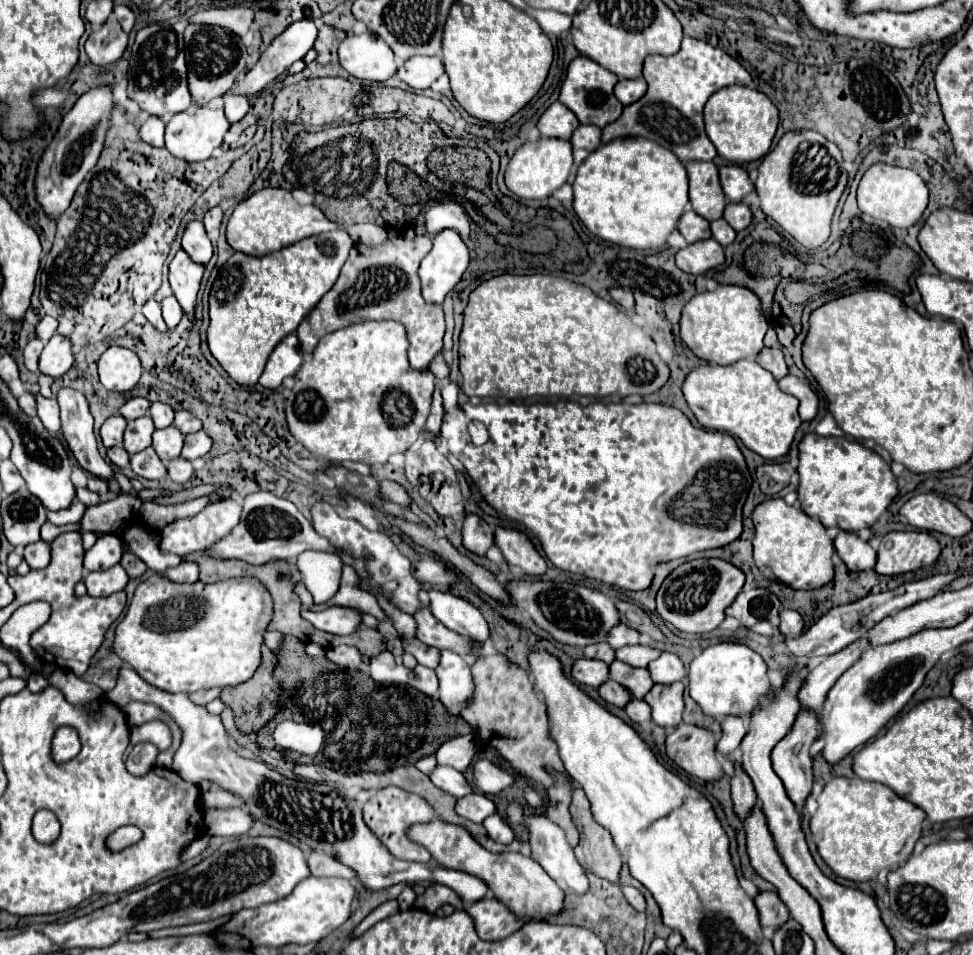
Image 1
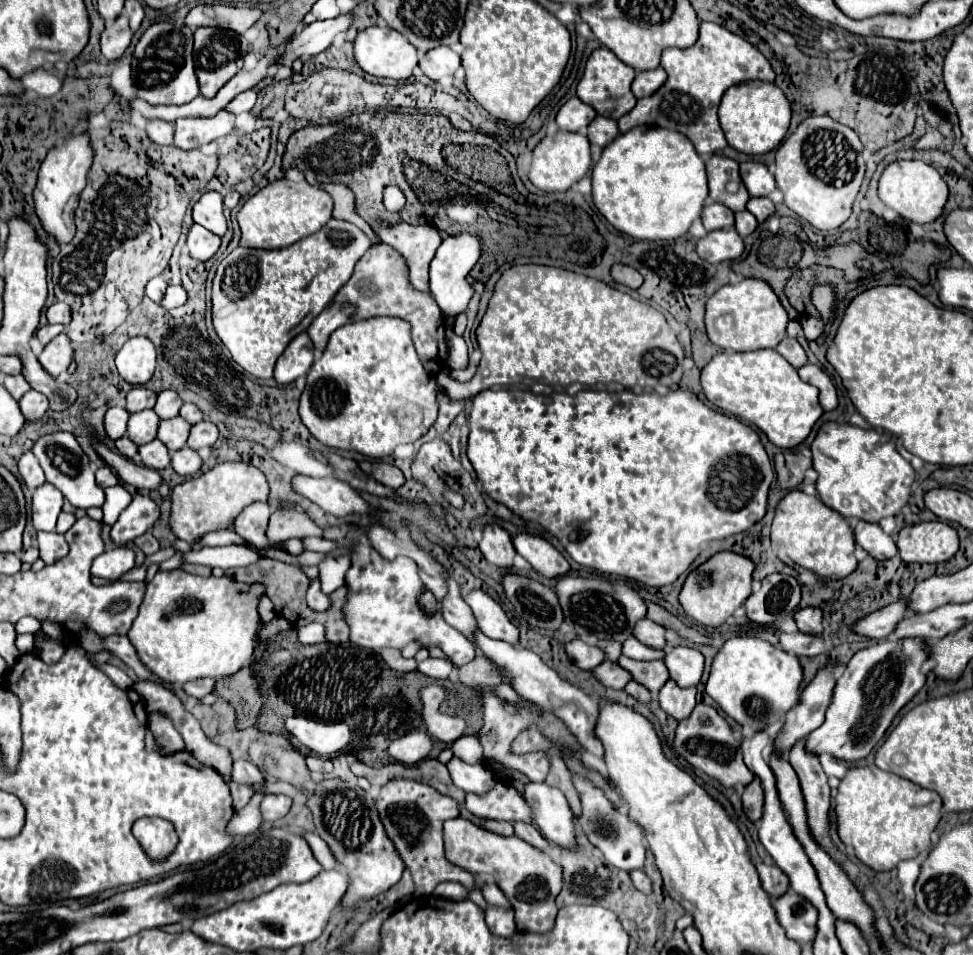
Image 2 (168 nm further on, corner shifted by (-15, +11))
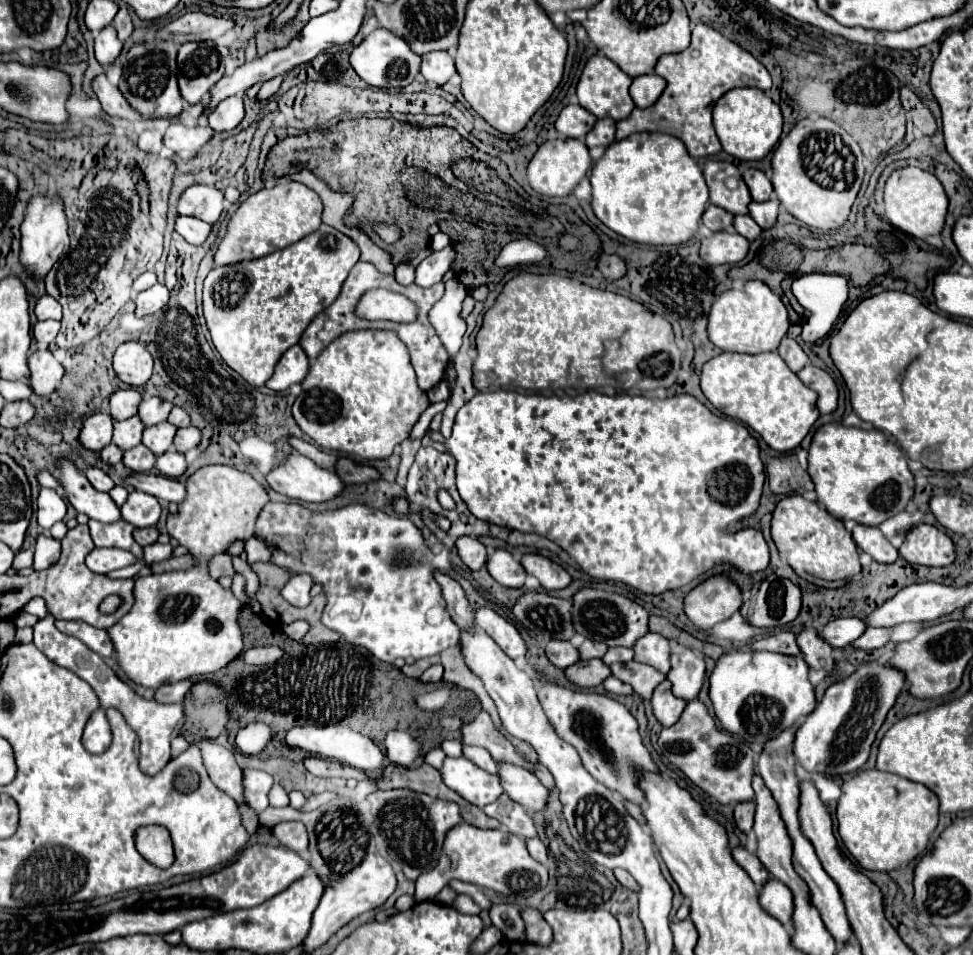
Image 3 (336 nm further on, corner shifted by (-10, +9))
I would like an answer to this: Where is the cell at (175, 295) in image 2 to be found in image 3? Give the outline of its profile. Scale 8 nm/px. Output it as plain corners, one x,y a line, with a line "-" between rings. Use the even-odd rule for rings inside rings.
156,283
154,287
142,291
142,293
138,293
134,297
134,303
136,303
136,311
134,313
138,317
148,315
148,313
156,313
156,311
160,311
162,307
168,305
168,299
170,299
170,291
164,285

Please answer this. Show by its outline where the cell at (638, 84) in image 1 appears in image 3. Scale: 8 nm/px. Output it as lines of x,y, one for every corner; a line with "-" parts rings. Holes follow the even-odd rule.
656,73
640,75
640,77
632,79
630,95
632,95
636,107
646,109
646,107
652,107
658,101
664,87
666,87
666,81
660,75
656,75

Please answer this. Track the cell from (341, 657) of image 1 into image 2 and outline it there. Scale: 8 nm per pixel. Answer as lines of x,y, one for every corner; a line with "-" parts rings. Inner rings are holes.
365,541
363,545
353,547
351,555
351,569
347,571
347,587
349,587
349,599
345,605
347,623
351,627
351,643
361,645
371,651
379,651
383,647
395,647
403,649
409,641
417,639
421,641
421,647
437,645
451,661
453,665
461,667
475,659
475,647
473,643
463,637
455,627
447,625
437,609
435,615
427,617
419,611
417,595
423,589
423,583
417,575
415,561
407,557
397,557
393,561
387,561
379,557
375,549
371,549

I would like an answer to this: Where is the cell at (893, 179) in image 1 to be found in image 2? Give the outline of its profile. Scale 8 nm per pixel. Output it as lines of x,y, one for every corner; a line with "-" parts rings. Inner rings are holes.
893,161
881,173
879,199
887,207
895,209
903,219
915,223
931,223
943,211
943,205
947,201
947,185
943,177
937,173
937,169
923,161

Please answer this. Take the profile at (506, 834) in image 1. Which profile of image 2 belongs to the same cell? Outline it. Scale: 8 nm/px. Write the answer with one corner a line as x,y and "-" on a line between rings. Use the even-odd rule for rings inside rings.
515,821
513,823
513,829
515,829
515,835
517,837
521,837
523,841
527,841
527,843
531,843
533,847
537,847
537,849
547,849
549,847
549,843
547,843
547,839
531,825
531,823
523,823
523,821

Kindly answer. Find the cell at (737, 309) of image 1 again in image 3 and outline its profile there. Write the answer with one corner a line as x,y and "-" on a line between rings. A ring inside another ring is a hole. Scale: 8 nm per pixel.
748,281
742,291
724,291
712,305
708,315
710,341
722,351
736,353
764,353
776,351
790,327
788,311
782,299
770,291
762,281

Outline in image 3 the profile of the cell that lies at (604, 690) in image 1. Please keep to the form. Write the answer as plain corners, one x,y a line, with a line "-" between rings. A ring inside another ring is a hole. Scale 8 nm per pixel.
580,659
578,663
574,663
574,667
566,667
564,675
578,687
596,687
606,677
610,677
610,667
606,667
600,659

